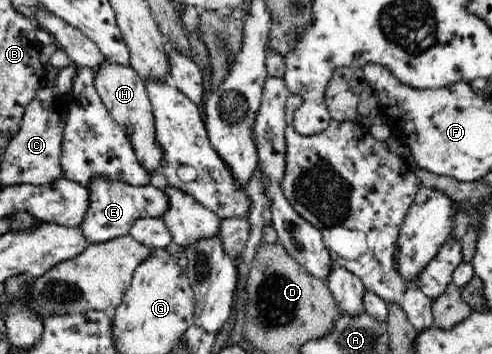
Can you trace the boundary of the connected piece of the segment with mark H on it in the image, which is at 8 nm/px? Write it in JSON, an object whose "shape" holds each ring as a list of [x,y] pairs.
{"shape":[[[104,61],[95,70],[95,73],[94,87],[114,121],[117,121],[126,135],[130,137],[138,162],[148,172],[161,171],[163,149],[157,145],[154,114],[143,79],[140,79],[140,76],[130,65],[126,67],[108,61]]]}

